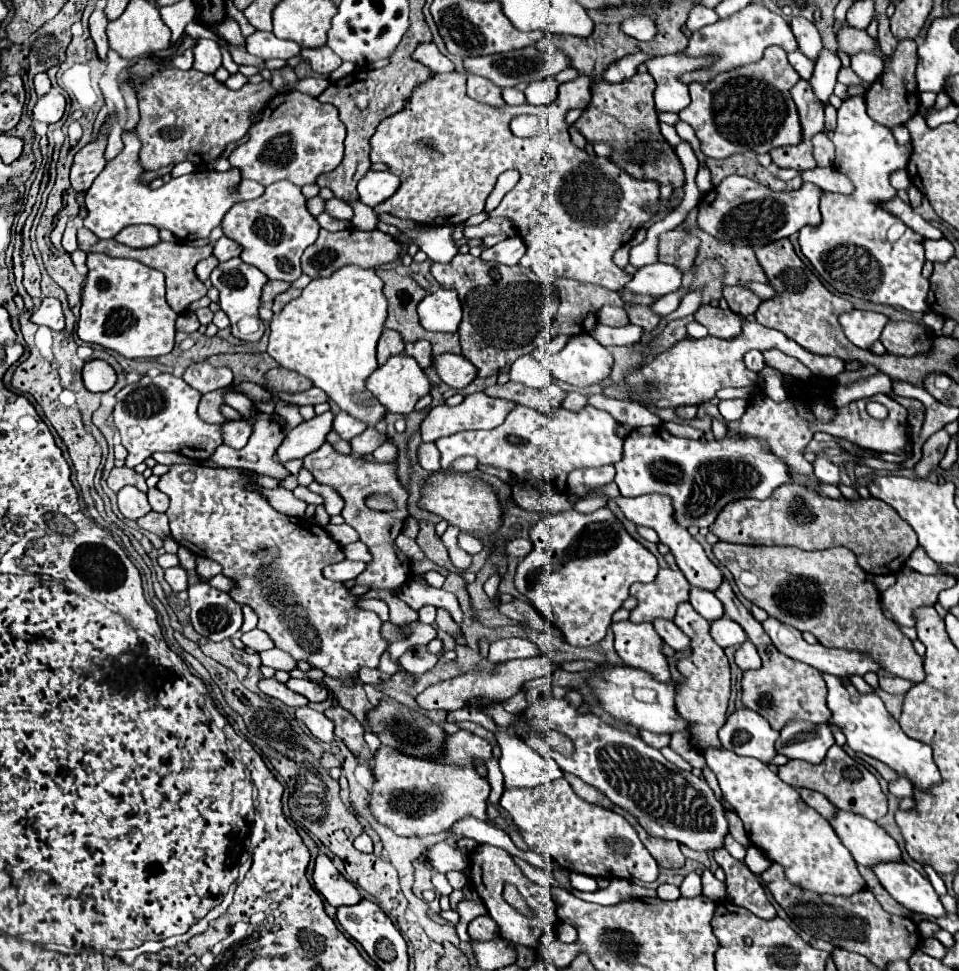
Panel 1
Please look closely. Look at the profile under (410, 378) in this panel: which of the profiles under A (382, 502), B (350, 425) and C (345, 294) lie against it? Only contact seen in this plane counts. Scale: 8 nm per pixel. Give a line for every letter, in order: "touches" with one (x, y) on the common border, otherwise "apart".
A: apart
B: apart
C: touches (372, 392)

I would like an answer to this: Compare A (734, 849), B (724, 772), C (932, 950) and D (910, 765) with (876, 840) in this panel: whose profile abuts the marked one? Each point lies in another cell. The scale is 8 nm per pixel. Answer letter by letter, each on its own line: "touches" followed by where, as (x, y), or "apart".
A: apart
B: touches (842, 843)
C: apart
D: apart

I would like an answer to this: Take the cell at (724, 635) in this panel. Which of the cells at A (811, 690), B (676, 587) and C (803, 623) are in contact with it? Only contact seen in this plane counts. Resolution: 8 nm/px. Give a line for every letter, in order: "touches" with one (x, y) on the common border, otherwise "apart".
A: touches (738, 624)
B: apart
C: apart

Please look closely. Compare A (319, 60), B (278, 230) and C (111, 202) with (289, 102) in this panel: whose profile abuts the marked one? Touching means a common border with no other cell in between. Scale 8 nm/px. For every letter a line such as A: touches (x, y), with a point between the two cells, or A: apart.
A: apart
B: touches (286, 180)
C: touches (238, 170)

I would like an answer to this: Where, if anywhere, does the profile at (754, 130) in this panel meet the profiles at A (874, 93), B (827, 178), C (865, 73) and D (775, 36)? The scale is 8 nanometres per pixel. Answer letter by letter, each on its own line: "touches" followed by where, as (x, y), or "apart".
A: apart
B: apart
C: apart
D: touches (741, 66)

